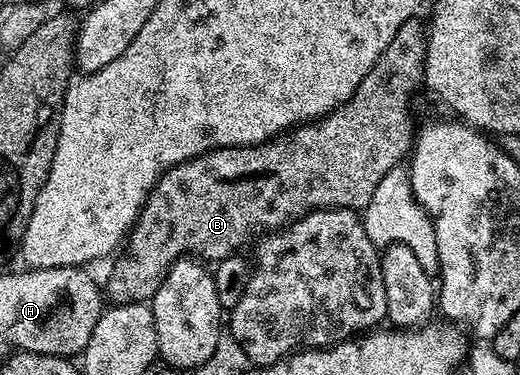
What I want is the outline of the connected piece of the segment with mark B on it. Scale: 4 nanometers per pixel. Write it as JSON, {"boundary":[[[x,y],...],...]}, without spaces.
{"boundary":[[[417,19],[408,21],[395,31],[395,39],[387,43],[387,51],[379,55],[375,67],[363,75],[363,83],[359,83],[353,94],[326,117],[296,125],[288,133],[278,133],[273,140],[264,141],[261,145],[212,149],[210,153],[193,157],[167,170],[149,192],[137,222],[129,231],[123,249],[125,257],[118,256],[112,262],[114,265],[109,269],[109,278],[103,281],[103,293],[108,304],[151,302],[176,261],[186,255],[196,255],[205,263],[232,257],[248,239],[253,225],[258,225],[261,231],[280,231],[313,209],[365,210],[379,181],[393,167],[402,164],[413,147],[415,124],[409,114],[409,100],[413,92],[423,85],[427,40],[422,22],[421,25],[419,22]]]}

